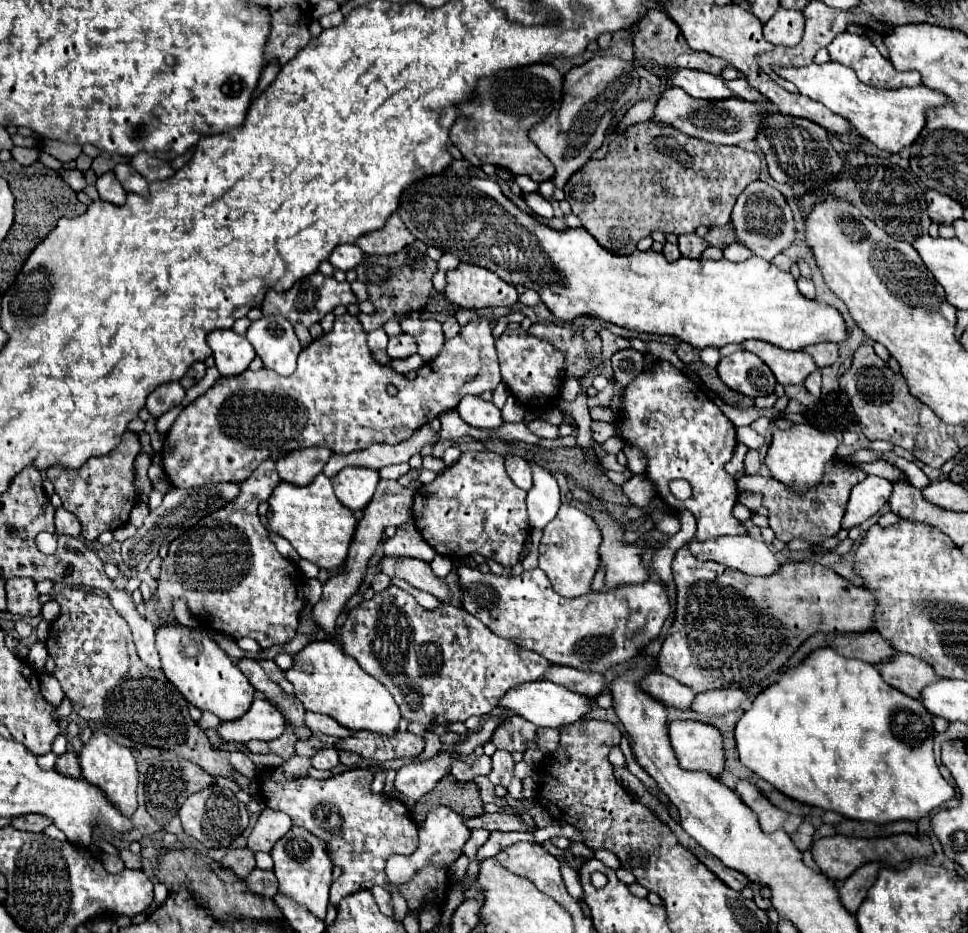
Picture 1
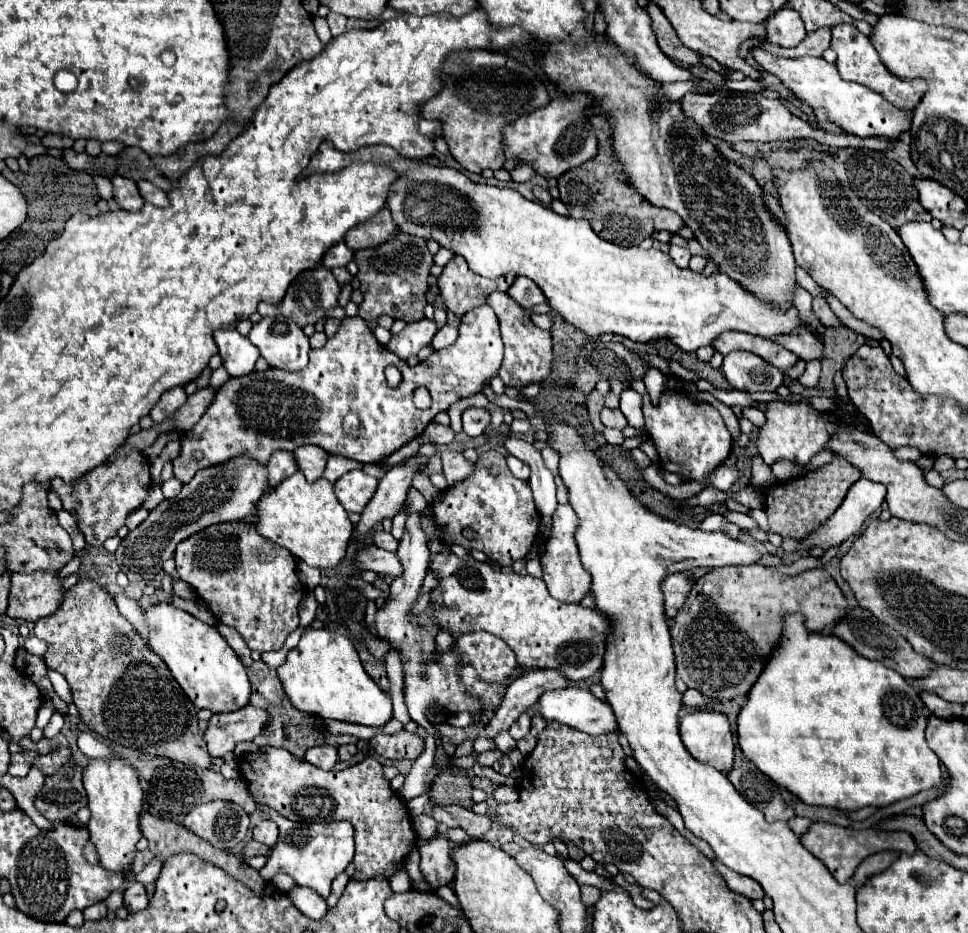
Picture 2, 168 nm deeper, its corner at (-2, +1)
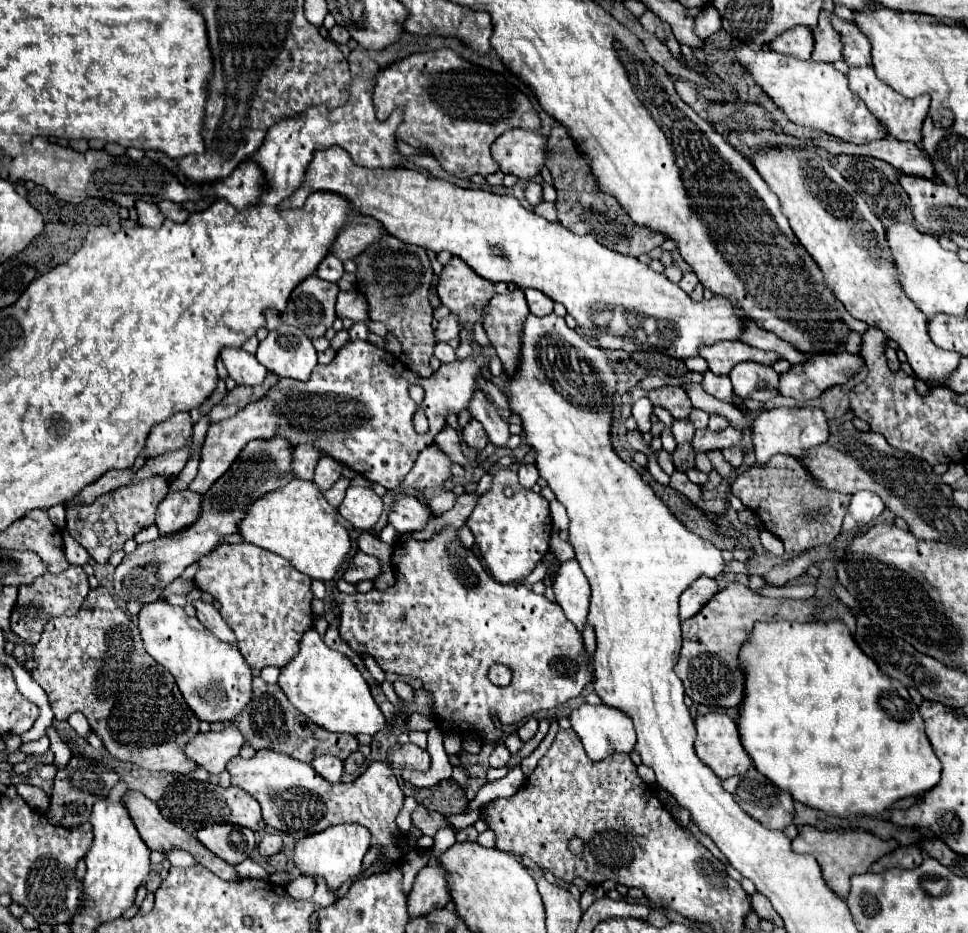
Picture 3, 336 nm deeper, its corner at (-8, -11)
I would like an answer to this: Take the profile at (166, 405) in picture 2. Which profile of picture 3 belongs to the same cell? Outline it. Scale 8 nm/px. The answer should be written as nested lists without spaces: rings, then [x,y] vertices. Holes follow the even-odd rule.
[[[180,411],[180,413],[172,415],[170,419],[158,423],[150,431],[150,435],[146,439],[146,449],[148,449],[150,457],[156,457],[166,451],[174,451],[174,449],[188,445],[190,437],[192,437],[190,415],[186,411]]]

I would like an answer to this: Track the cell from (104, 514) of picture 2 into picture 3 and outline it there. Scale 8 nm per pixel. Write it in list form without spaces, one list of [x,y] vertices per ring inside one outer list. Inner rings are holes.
[[[156,475],[142,479],[134,485],[104,493],[102,497],[96,497],[96,501],[90,505],[66,505],[66,529],[90,553],[96,563],[106,563],[114,551],[122,549],[124,541],[132,539],[138,531],[154,523],[156,507],[166,497],[166,493],[166,477]]]

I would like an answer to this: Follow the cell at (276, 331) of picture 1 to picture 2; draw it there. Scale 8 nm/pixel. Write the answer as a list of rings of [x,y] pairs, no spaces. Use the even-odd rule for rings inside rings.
[[[264,317],[252,327],[248,337],[270,367],[300,371],[308,365],[308,337],[288,317]]]

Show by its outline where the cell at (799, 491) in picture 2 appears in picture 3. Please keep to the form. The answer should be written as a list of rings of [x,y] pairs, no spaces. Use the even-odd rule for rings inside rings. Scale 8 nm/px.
[[[774,455],[764,467],[758,463],[752,465],[734,479],[732,493],[760,517],[772,535],[784,543],[788,557],[822,543],[830,543],[840,533],[840,525],[852,497],[848,493],[822,489],[812,481],[808,469],[790,455]]]

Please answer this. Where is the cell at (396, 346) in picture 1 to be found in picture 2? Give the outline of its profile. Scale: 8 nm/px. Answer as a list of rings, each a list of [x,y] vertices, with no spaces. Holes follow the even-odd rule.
[[[422,319],[416,321],[412,325],[406,325],[406,329],[398,335],[392,335],[390,343],[386,345],[394,355],[398,355],[400,359],[408,359],[410,355],[416,355],[422,347],[426,347],[432,337],[436,335],[438,327],[434,319]]]

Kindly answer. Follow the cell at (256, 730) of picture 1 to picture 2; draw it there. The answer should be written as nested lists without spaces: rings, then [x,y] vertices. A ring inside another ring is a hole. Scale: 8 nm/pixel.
[[[246,705],[230,713],[214,713],[204,731],[204,741],[210,757],[222,757],[234,751],[236,743],[252,741],[268,723],[264,709]]]

